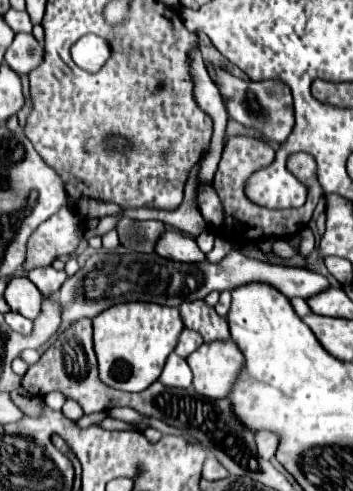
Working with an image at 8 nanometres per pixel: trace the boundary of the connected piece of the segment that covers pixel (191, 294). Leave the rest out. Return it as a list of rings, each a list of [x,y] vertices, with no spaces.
[[[100,251],[86,259],[84,267],[68,277],[64,285],[58,289],[58,293],[50,295],[48,299],[54,299],[62,307],[62,323],[72,325],[78,319],[92,319],[104,309],[116,305],[116,303],[128,303],[128,301],[152,301],[158,305],[176,307],[182,301],[194,301],[204,299],[210,291],[232,291],[238,285],[244,285],[246,281],[270,281],[276,289],[286,293],[288,297],[302,297],[310,299],[312,295],[318,295],[330,287],[330,281],[310,269],[298,269],[298,267],[286,267],[286,265],[272,265],[266,261],[250,259],[240,251],[230,251],[220,263],[200,261],[200,263],[178,263],[164,259],[156,253],[112,253],[112,251]]]

